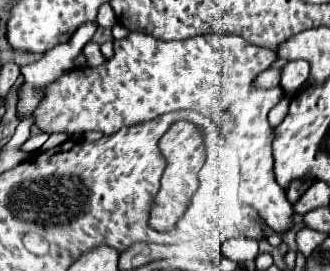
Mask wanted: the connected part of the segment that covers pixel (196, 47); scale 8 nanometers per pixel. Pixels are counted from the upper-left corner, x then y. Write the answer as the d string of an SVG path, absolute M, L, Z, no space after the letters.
M129 32L127 38L115 40L113 58L105 60L101 66L75 68L55 80L45 90L45 98L31 118L35 118L39 130L47 134L85 134L91 130L113 134L123 126L191 108L211 118L227 138L229 148L215 154L215 164L219 170L219 160L233 160L231 170L235 184L231 190L241 192L241 202L253 208L277 212L281 228L291 228L295 212L275 180L271 156L275 130L267 122L269 110L283 98L283 88L261 90L253 84L257 78L257 64L263 64L261 70L265 70L275 60L277 56L273 56L273 50L249 44L235 34L205 34L179 42L163 42L149 34Z

